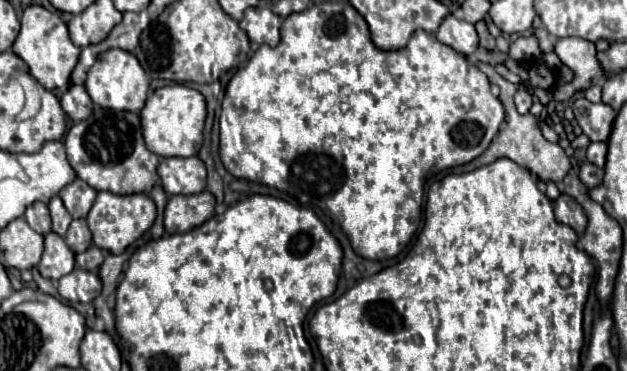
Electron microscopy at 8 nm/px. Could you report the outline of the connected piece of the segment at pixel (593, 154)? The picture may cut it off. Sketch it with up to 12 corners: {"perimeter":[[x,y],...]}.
{"perimeter":[[603,141],[589,143],[587,161],[603,167],[607,145]]}

